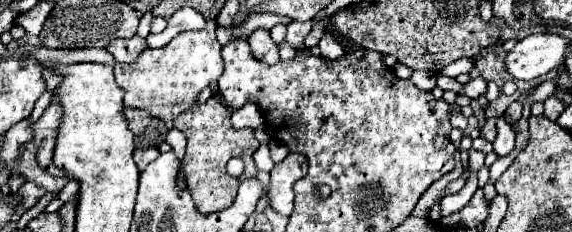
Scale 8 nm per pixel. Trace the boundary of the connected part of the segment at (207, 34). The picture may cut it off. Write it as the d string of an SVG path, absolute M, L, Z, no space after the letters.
M208 21L202 31L180 33L166 47L144 49L136 61L128 65L116 65L116 85L124 89L126 107L150 111L150 115L160 117L162 121L174 121L182 111L190 109L198 101L200 91L208 87L210 81L216 81L224 71L220 57L222 45L216 41L214 29L216 21Z

